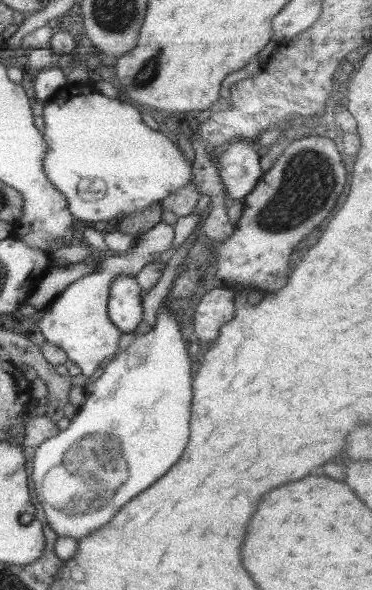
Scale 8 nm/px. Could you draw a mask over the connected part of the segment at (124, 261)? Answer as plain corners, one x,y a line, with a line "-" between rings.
160,221
147,232
143,232
136,243
126,250
125,256
108,257
91,273
69,283
64,292
47,306
44,316
38,323
39,330
47,343
62,348
68,359
81,368
81,375
92,378
94,372
120,350
119,338
122,330
111,322
108,313
109,287
112,280
119,275
139,274
142,267
153,261
153,255
160,255
169,250
173,244
174,234
174,225

